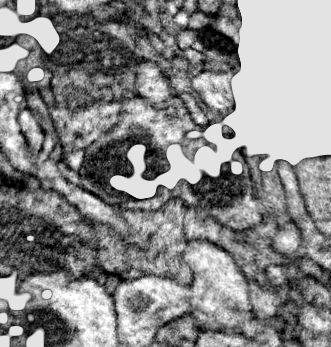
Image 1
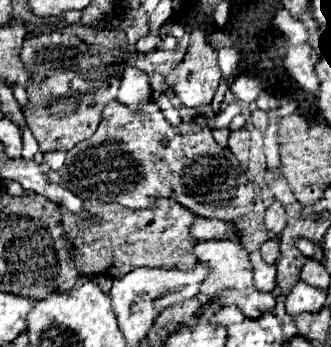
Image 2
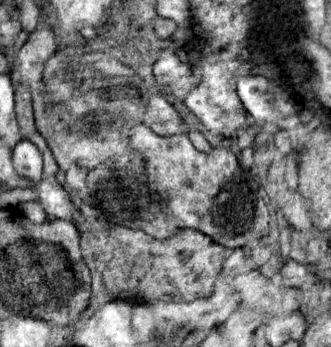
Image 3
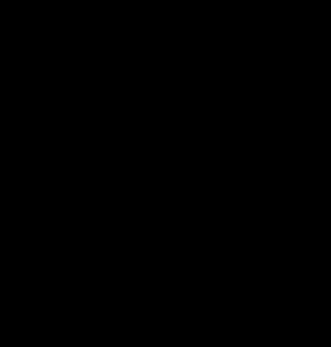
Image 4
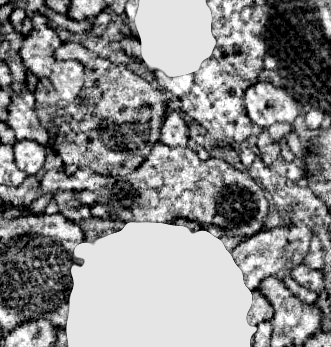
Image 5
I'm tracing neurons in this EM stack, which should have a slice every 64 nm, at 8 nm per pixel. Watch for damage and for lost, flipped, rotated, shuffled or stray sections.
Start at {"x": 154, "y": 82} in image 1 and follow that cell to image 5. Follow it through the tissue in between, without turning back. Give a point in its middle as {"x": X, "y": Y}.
{"x": 174, "y": 132}

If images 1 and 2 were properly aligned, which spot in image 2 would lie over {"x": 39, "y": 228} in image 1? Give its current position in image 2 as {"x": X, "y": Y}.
{"x": 30, "y": 231}

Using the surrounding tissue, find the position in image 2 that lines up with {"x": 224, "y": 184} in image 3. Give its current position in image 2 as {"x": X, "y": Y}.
{"x": 200, "y": 158}

